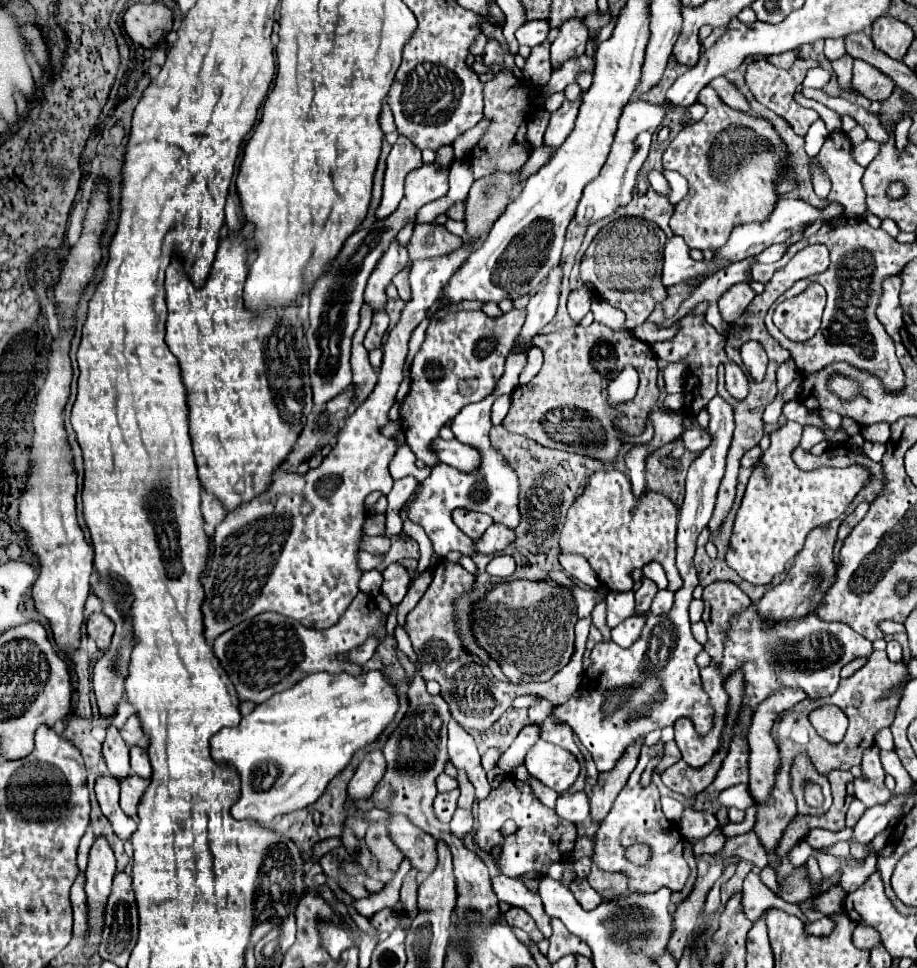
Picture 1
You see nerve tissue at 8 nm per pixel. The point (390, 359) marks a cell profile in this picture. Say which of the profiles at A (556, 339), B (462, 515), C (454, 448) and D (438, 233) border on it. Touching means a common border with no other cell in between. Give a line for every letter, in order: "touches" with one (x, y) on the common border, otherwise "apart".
A: apart
B: apart
C: apart
D: touches (440, 255)

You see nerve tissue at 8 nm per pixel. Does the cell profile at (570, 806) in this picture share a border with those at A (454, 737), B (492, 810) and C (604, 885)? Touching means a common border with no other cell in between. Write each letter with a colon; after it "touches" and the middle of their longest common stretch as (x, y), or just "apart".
A: apart
B: touches (562, 817)
C: apart

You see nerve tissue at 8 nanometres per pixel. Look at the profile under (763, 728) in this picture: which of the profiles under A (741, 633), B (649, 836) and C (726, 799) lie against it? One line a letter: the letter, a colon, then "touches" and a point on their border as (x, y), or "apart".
A: touches (762, 701)
B: apart
C: touches (750, 793)

